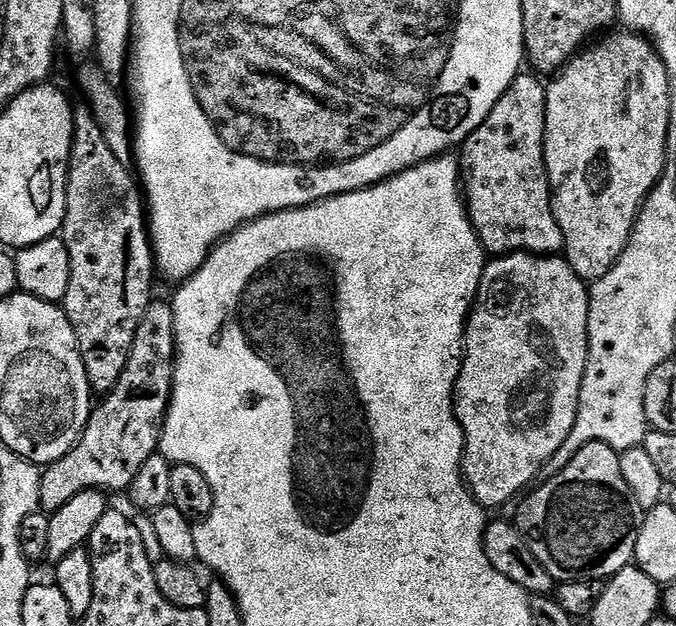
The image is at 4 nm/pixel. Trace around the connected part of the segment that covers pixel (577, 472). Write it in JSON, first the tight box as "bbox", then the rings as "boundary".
{"bbox":[514,438,646,584],"boundary":[[[597,438],[582,445],[561,472],[554,473],[541,488],[535,488],[519,501],[520,509],[514,515],[514,523],[522,538],[526,538],[526,546],[530,546],[534,558],[546,566],[553,581],[562,584],[575,580],[607,581],[618,574],[618,570],[633,563],[638,530],[642,530],[646,509],[638,506],[630,486],[626,486],[626,478],[622,478],[620,453],[606,446],[603,439]]]}

